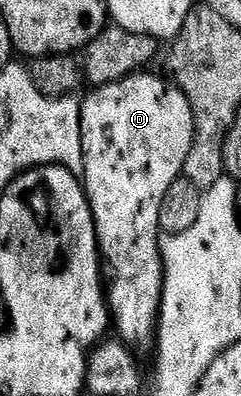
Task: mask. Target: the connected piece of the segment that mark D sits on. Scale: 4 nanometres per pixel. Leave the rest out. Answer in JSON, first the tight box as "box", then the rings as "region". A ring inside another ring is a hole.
{"box":[79,72,195,346],"region":[[[151,72],[130,74],[129,77],[123,78],[119,82],[92,89],[90,91],[92,94],[87,99],[84,97],[79,107],[79,115],[81,116],[81,144],[83,145],[83,173],[81,175],[81,181],[87,191],[87,203],[91,205],[91,211],[93,212],[101,262],[105,267],[106,277],[109,279],[105,286],[109,314],[113,319],[114,329],[115,326],[119,329],[120,335],[118,334],[118,337],[124,343],[132,344],[131,342],[136,342],[139,346],[145,345],[150,338],[152,341],[156,337],[159,324],[159,305],[163,299],[163,257],[159,255],[161,200],[165,196],[165,192],[169,192],[169,188],[173,188],[175,181],[183,174],[183,165],[189,156],[189,148],[193,148],[193,136],[195,135],[193,108],[185,95],[180,92],[179,87],[174,84],[168,84],[166,86],[157,75],[147,73]]]}

